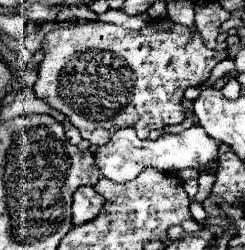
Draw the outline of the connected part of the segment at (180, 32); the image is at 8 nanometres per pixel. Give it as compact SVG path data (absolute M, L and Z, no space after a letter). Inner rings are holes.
M169 18L151 20L139 30L127 30L105 22L81 22L73 28L57 28L45 36L43 52L45 58L39 64L39 80L33 86L37 98L65 114L67 120L79 128L81 136L95 146L107 144L111 134L119 128L135 128L137 136L147 140L151 130L159 130L167 124L181 124L185 120L185 90L189 86L201 86L211 76L215 64L229 58L227 50L219 52L207 48L197 30L191 34L191 28L175 24Z

